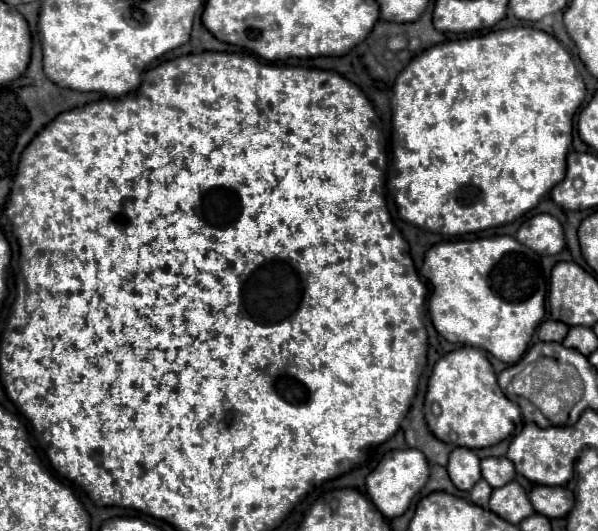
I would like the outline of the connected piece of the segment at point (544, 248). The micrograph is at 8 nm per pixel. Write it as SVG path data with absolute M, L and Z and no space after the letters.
M537 214L523 222L517 232L517 240L541 256L557 254L565 248L563 228L551 214Z

